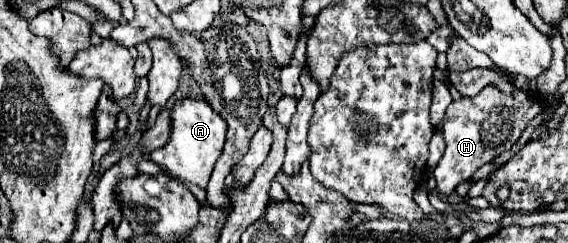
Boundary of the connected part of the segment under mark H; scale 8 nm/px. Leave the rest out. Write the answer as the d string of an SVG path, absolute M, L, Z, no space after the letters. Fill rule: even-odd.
M485 86L473 98L453 100L445 110L443 120L443 138L445 138L445 154L433 170L437 178L437 192L449 196L455 192L459 182L465 182L473 176L473 172L503 152L507 152L523 134L527 124L543 112L543 104L539 104L539 96L527 94L523 90L515 90L513 94L503 94L497 86Z

